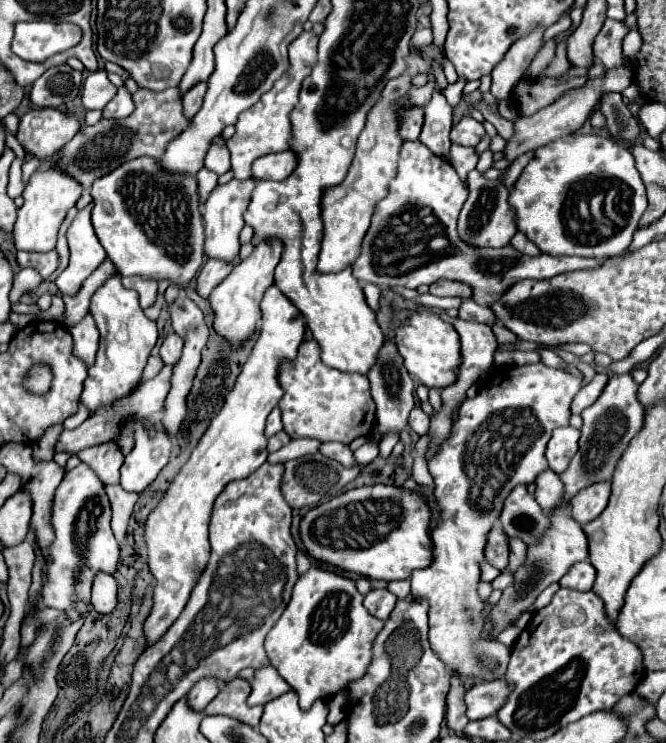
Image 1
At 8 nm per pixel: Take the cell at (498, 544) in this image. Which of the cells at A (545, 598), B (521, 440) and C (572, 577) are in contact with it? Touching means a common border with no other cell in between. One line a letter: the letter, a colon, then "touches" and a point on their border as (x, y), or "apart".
A: apart
B: touches (486, 540)
C: apart

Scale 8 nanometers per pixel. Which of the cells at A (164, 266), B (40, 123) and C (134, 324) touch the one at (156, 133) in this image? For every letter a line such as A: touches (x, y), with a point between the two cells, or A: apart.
A: touches (120, 165)
B: touches (66, 143)
C: apart

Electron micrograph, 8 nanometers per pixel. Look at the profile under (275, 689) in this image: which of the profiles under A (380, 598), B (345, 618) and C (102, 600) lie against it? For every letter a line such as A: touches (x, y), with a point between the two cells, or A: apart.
A: apart
B: touches (280, 675)
C: apart

